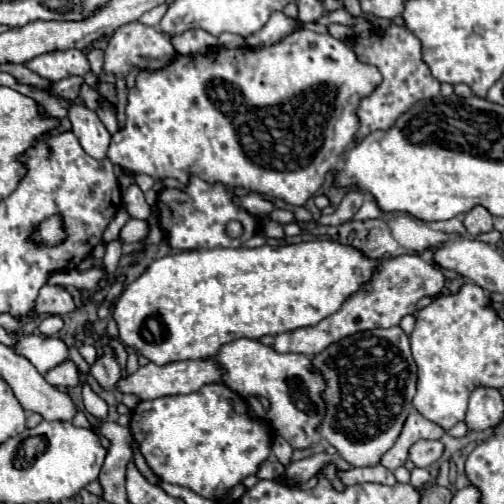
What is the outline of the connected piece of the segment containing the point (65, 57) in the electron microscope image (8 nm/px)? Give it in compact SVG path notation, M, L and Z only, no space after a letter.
M68 49L68 51L52 51L48 55L38 55L24 63L28 69L38 73L40 77L48 79L50 83L72 77L72 75L86 75L90 71L90 63L82 51Z

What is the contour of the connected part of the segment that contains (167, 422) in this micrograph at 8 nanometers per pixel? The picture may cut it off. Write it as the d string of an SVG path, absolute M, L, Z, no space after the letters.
M218 383L204 385L200 391L188 395L172 395L152 401L140 401L132 411L130 431L134 441L140 445L142 457L146 459L148 467L160 481L190 487L194 493L206 499L218 499L230 487L238 485L244 477L254 475L260 463L268 459L272 441L272 431L268 431L268 423L252 419L246 399L236 395L226 385Z

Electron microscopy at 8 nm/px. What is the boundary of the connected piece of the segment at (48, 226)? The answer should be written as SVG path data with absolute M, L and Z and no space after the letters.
M50 217L44 223L40 223L36 233L34 233L34 239L42 241L42 243L48 243L48 245L64 241L64 229L62 229L60 217Z

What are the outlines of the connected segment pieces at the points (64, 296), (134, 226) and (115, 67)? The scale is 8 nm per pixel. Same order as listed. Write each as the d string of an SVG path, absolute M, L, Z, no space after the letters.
M44 285L40 289L40 295L36 299L34 313L36 317L46 317L46 315L66 315L74 309L72 295L68 293L66 287L62 285Z
M130 217L128 223L122 227L120 231L120 241L122 243L134 243L138 239L142 239L148 233L148 223L136 217Z
M132 21L120 29L114 31L108 47L104 49L104 71L114 73L116 77L126 77L130 67L138 65L142 69L162 69L176 57L176 51L172 43L164 37L164 33L156 27L148 27L140 21Z

